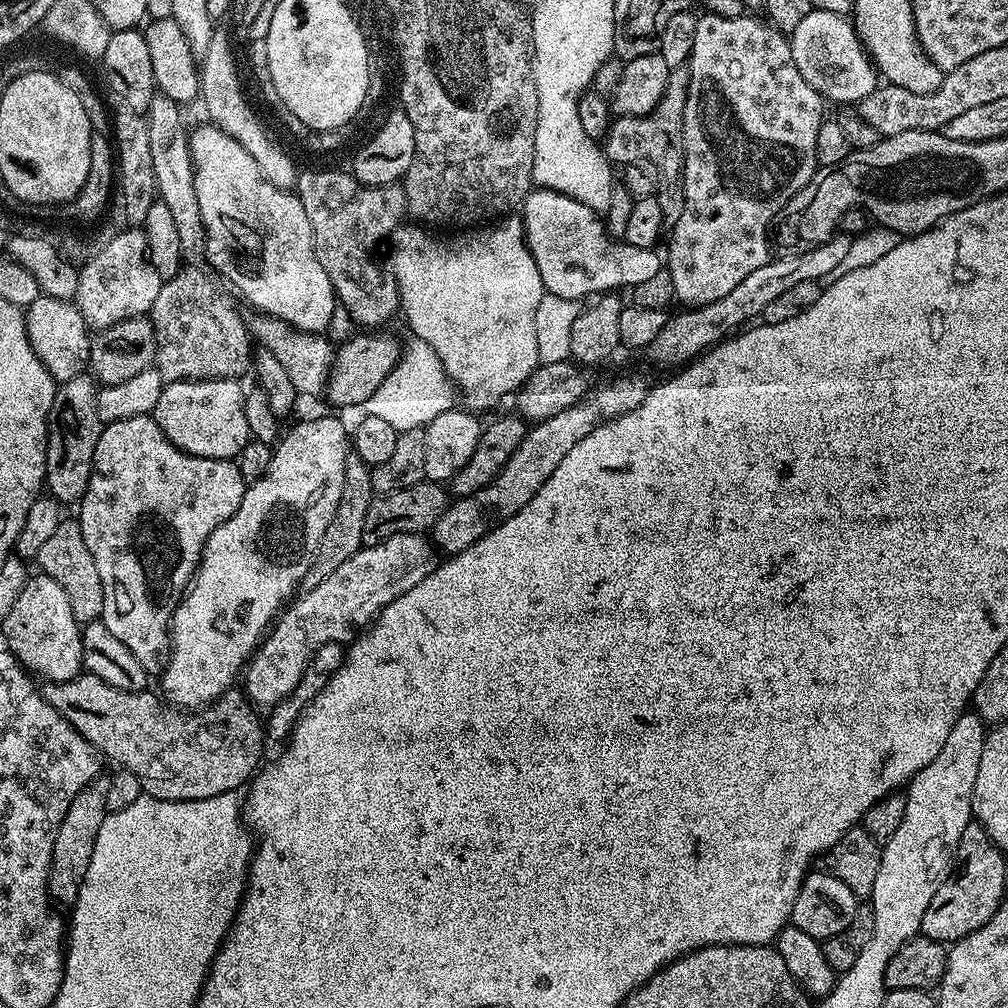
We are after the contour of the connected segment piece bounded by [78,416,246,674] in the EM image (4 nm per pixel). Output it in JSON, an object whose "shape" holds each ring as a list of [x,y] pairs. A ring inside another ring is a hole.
{"shape":[[[139,416],[138,418],[122,418],[122,422],[114,422],[101,427],[98,446],[94,450],[94,466],[92,467],[92,477],[88,483],[88,489],[83,498],[78,502],[78,519],[80,529],[82,530],[82,539],[86,542],[86,547],[90,550],[90,555],[94,557],[94,566],[98,569],[98,578],[102,578],[102,594],[104,595],[104,605],[102,606],[102,619],[106,630],[138,658],[138,666],[142,666],[145,672],[149,674],[163,673],[164,666],[168,662],[168,653],[172,651],[172,638],[170,629],[172,626],[172,615],[176,613],[176,607],[180,604],[180,598],[183,596],[188,585],[192,583],[192,577],[196,575],[196,568],[200,565],[200,556],[204,552],[206,542],[210,534],[226,518],[230,518],[237,510],[244,497],[246,481],[240,473],[239,463],[235,459],[215,460],[214,458],[202,458],[201,456],[192,456],[184,452],[174,442],[170,442],[162,434],[158,422],[151,416]]]}

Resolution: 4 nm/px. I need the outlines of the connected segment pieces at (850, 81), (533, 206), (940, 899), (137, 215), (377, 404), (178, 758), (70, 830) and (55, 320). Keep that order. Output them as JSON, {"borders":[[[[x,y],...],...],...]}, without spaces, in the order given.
{"borders":[[[[830,10],[810,11],[794,27],[790,43],[798,74],[802,74],[802,78],[806,78],[825,101],[837,100],[840,104],[852,103],[854,106],[878,87],[878,73],[848,16],[830,14]]],[[[537,187],[529,191],[522,205],[522,223],[524,237],[528,243],[530,254],[538,266],[538,274],[542,274],[544,291],[547,295],[566,298],[577,302],[592,298],[596,292],[596,220],[598,213],[590,206],[578,202],[561,192],[552,192],[549,188]]],[[[975,822],[962,830],[962,839],[956,851],[958,863],[953,867],[947,880],[938,886],[938,894],[930,898],[926,914],[922,914],[920,932],[925,937],[939,942],[955,942],[974,934],[978,926],[986,926],[990,918],[1005,903],[1004,896],[1004,860],[1005,853],[986,834],[986,830]]],[[[117,101],[112,109],[112,140],[116,157],[116,188],[122,194],[129,227],[141,227],[150,206],[156,202],[156,175],[152,164],[147,119],[132,106]]],[[[415,338],[409,339],[409,344],[403,345],[400,361],[396,368],[390,370],[386,382],[374,390],[374,394],[363,404],[363,411],[375,417],[382,418],[394,426],[398,433],[415,428],[427,428],[438,414],[446,414],[458,400],[458,392],[452,379],[446,374],[438,354],[426,342]]],[[[81,674],[73,680],[45,683],[42,691],[46,702],[61,712],[72,723],[74,730],[78,730],[82,738],[98,749],[101,757],[108,759],[109,756],[113,765],[123,766],[138,774],[144,792],[159,800],[205,800],[223,792],[236,792],[240,787],[243,789],[261,767],[260,755],[266,745],[266,728],[261,717],[260,720],[256,717],[257,709],[243,691],[229,690],[207,708],[191,714],[162,702],[161,697],[157,693],[156,697],[152,690],[118,690],[118,686],[110,686],[102,682],[102,678],[91,674]]],[[[101,774],[77,794],[70,810],[66,810],[62,818],[62,826],[58,826],[52,851],[52,868],[48,872],[48,894],[57,905],[71,906],[76,903],[78,890],[86,878],[86,866],[90,866],[90,854],[94,854],[98,830],[102,830],[102,822],[109,813],[106,790],[110,790],[110,782],[107,775]]],[[[42,294],[28,304],[24,312],[24,322],[34,354],[38,354],[42,366],[46,366],[57,385],[70,382],[70,378],[81,375],[89,367],[92,336],[88,323],[76,309],[75,303]]]]}

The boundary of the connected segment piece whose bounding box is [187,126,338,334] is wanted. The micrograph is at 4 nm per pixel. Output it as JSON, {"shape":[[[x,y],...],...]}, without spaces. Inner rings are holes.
{"shape":[[[207,127],[187,137],[194,170],[194,191],[205,232],[203,259],[230,287],[237,288],[244,295],[245,302],[257,308],[257,313],[284,320],[291,329],[327,333],[336,308],[338,312],[338,299],[326,270],[322,270],[322,262],[318,262],[314,254],[310,218],[306,218],[302,202],[289,189],[271,184],[262,170],[258,170],[258,162],[254,162],[254,158],[250,158],[234,138],[218,127]]]}

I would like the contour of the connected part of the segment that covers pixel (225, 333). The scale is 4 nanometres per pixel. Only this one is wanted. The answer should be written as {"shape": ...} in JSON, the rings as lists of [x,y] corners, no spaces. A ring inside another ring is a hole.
{"shape":[[[181,267],[180,273],[174,278],[170,278],[161,283],[160,289],[158,290],[158,298],[154,298],[154,306],[150,313],[150,319],[154,326],[154,338],[156,339],[156,363],[154,367],[165,382],[171,382],[173,380],[236,380],[240,378],[240,375],[242,375],[247,368],[249,371],[250,365],[254,360],[254,340],[250,335],[249,325],[246,323],[245,318],[243,320],[243,318],[228,305],[227,298],[196,268],[198,267]]]}

